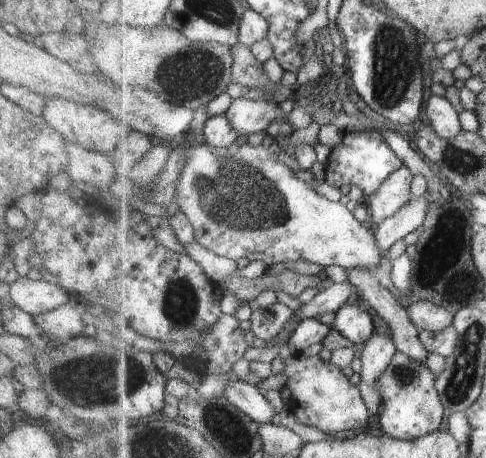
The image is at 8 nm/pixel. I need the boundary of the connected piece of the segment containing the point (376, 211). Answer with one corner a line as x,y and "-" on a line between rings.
404,166
390,176
371,199
365,199
374,216
374,225
382,224
407,204
412,196
414,178
414,172

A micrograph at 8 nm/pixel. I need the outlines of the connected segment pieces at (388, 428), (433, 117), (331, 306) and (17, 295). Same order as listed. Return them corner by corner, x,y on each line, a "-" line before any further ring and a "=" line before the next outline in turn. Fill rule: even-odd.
399,350
388,365
385,375
379,380
382,393
382,406
379,412
380,432
411,441
446,428
448,414
443,395
437,387
438,377
427,362
416,360
=
432,95
427,104
427,116
431,125
444,137
455,137
462,129
460,112
446,96
=
350,281
332,283
326,290
316,295
296,312
299,316
296,328
304,319
317,317
324,312
337,313
346,302
350,302
352,296
354,296
354,285
=
18,277
12,284
6,297
8,302
20,310
35,317
44,311
56,308
68,301
64,290
45,280
32,280

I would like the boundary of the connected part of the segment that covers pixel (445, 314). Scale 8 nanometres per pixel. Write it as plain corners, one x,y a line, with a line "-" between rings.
429,300
411,303
407,308
412,322
421,330
440,332
451,327
455,321
455,314
447,308
438,306

